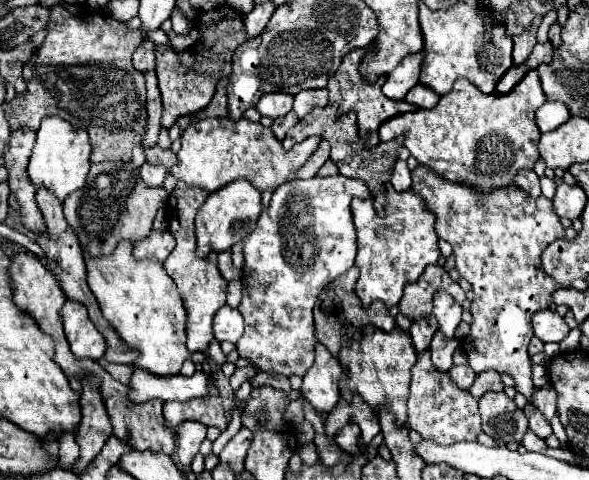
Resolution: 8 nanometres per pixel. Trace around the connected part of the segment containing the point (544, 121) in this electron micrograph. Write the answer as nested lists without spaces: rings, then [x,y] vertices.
[[[546,102],[536,110],[536,124],[540,128],[540,132],[550,132],[556,130],[558,126],[562,126],[564,122],[570,120],[568,108],[566,104],[558,104],[558,102]]]

